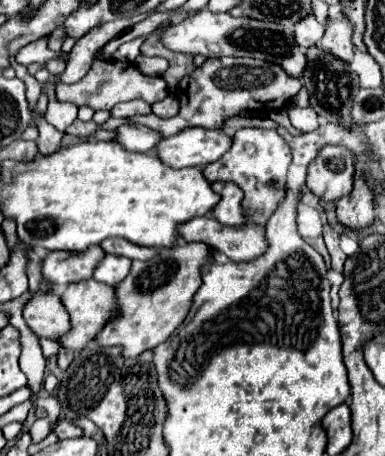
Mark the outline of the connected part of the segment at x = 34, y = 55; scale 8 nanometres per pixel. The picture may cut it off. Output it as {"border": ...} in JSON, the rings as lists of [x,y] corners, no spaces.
{"border":[[[44,36],[44,38],[40,38],[40,40],[36,40],[36,42],[32,42],[32,44],[24,46],[24,48],[20,48],[20,52],[16,54],[16,60],[18,60],[20,64],[28,66],[28,64],[32,64],[32,62],[42,62],[42,64],[44,64],[44,62],[56,58],[58,54],[48,48],[48,38],[50,38],[50,36]]]}

